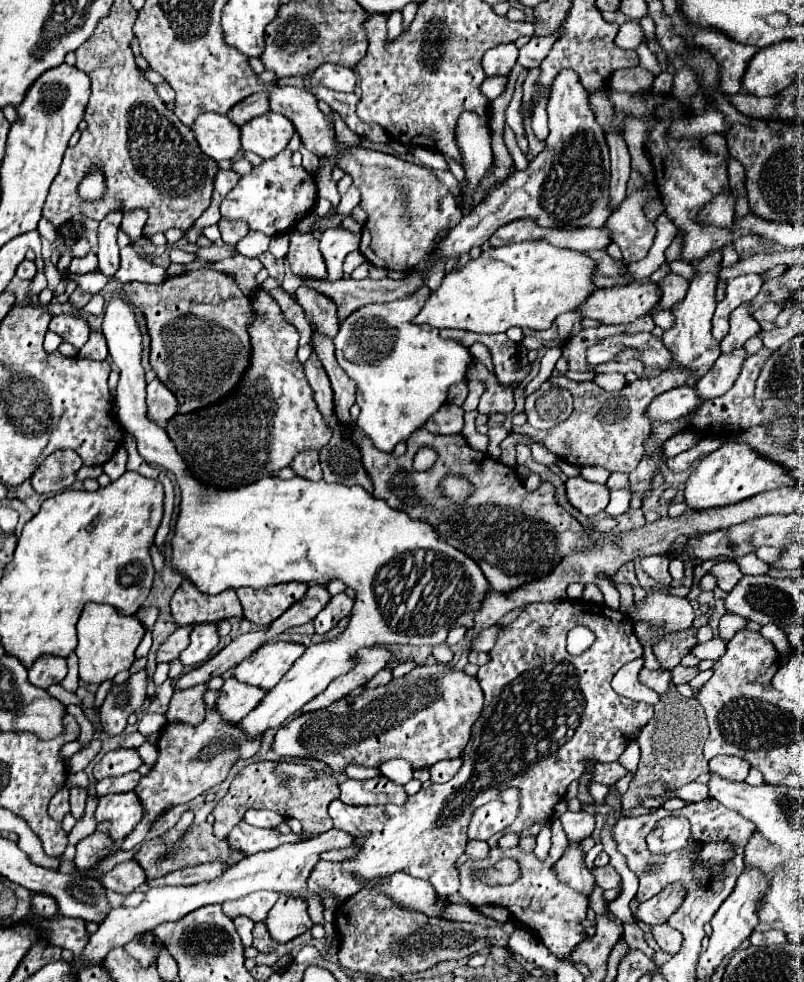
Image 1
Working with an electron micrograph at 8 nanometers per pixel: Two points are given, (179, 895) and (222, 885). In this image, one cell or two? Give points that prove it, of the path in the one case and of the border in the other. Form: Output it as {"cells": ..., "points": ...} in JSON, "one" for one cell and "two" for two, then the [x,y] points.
{"cells":"one","points":[[200,896]]}

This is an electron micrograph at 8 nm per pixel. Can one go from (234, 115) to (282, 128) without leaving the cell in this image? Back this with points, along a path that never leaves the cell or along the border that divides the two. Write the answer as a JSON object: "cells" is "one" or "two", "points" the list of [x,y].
{"cells":"two","points":[[240,127],[244,126],[249,120],[258,118],[269,111]]}

